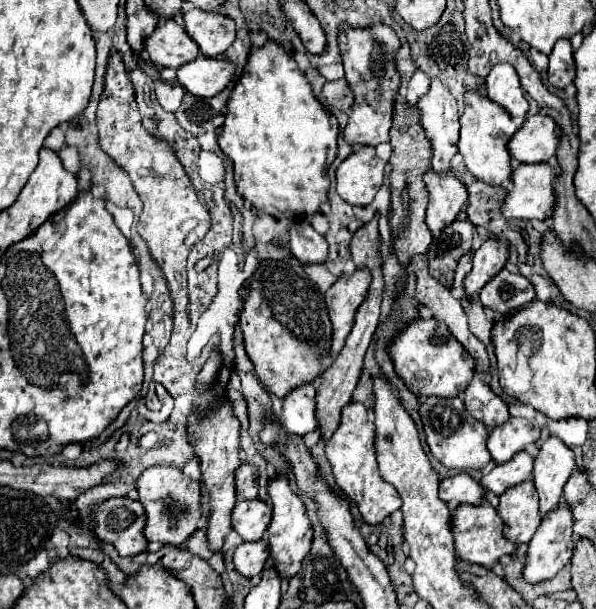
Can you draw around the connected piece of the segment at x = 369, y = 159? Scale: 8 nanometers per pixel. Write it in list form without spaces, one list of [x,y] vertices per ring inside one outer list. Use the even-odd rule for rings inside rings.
[[[374,148],[354,150],[336,170],[338,194],[352,206],[368,206],[384,182],[386,162],[374,154]]]

